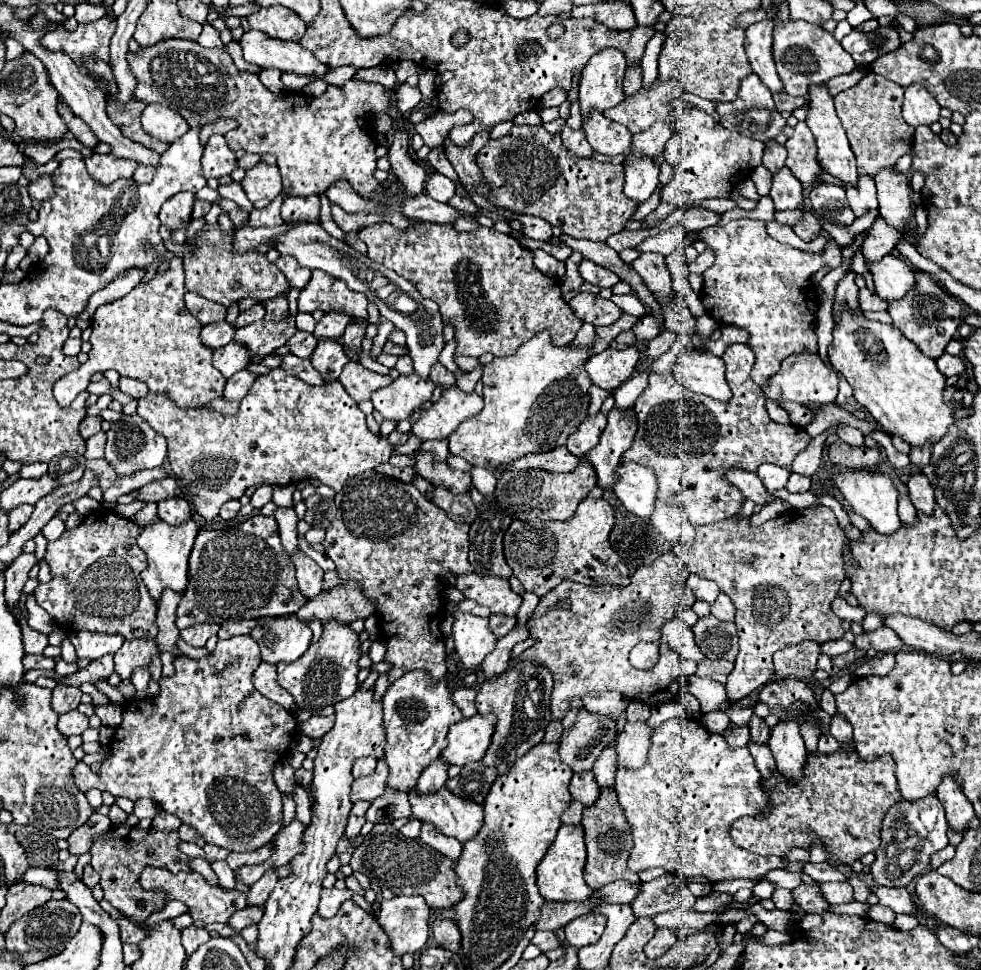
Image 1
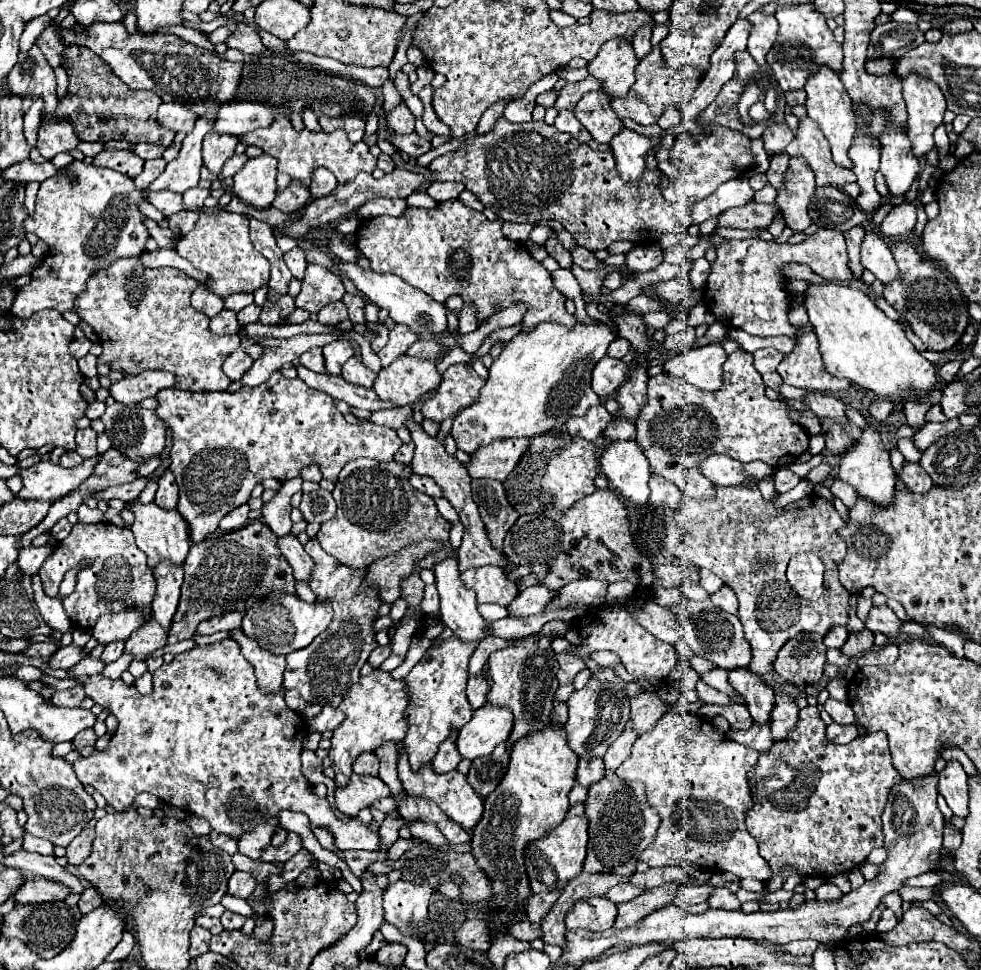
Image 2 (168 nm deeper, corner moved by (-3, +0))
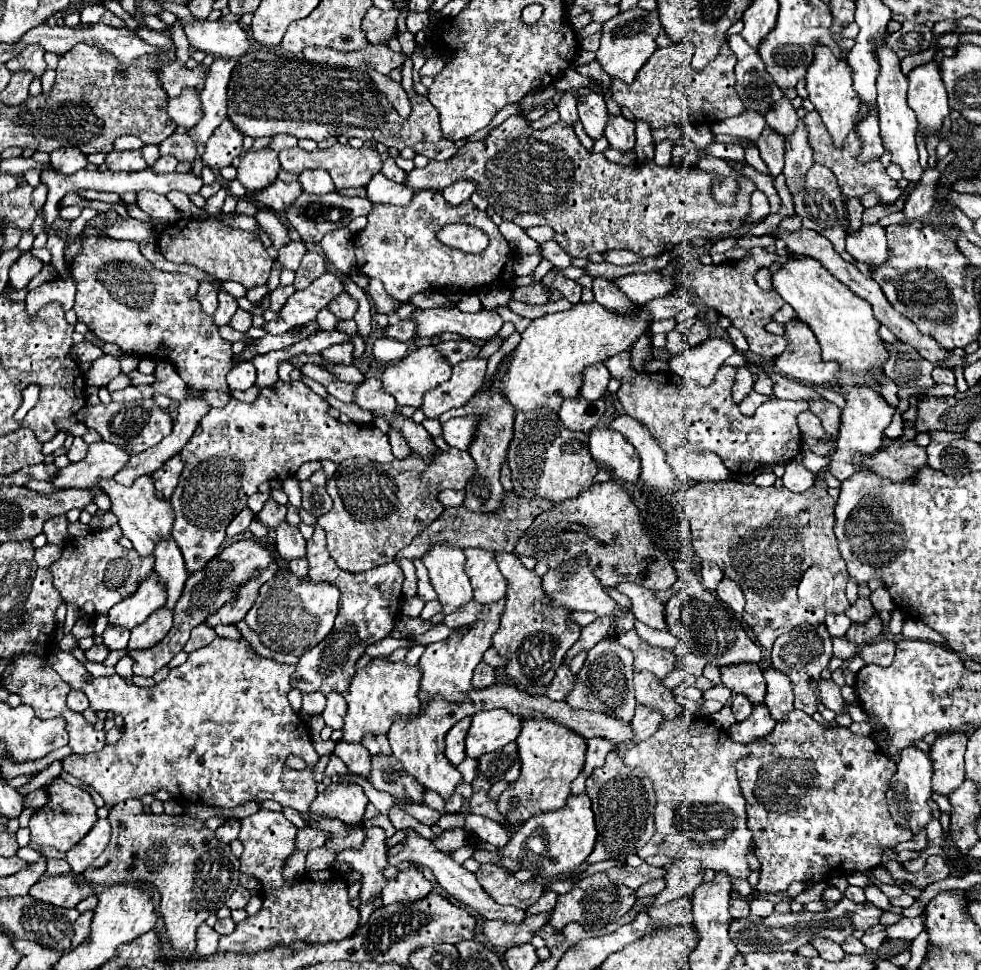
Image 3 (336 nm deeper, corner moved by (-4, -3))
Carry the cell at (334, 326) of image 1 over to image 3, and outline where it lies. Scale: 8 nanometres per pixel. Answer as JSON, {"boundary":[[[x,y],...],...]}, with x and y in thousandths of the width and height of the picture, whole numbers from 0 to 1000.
{"boundary":[[[349,302],[345,304],[345,308],[338,308],[334,319],[343,325],[343,329],[359,329],[361,323],[363,323],[363,310],[355,304],[355,302]]]}

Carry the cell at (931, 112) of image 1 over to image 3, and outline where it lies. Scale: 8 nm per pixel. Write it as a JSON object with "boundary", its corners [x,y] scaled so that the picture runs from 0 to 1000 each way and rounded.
{"boundary":[[[952,63],[936,67],[926,75],[926,110],[934,116],[938,133],[942,137],[958,135],[962,121],[966,121],[966,116],[968,116],[968,110],[966,110],[966,98],[964,98],[962,86],[956,77],[956,67]]]}

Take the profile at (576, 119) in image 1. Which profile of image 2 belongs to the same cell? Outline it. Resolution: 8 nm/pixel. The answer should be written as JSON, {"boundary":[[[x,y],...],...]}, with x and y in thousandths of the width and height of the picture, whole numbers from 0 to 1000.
{"boundary":[[[576,68],[570,71],[567,75],[571,80],[575,80],[578,85],[583,86],[595,82],[600,77],[598,69],[584,71]]]}

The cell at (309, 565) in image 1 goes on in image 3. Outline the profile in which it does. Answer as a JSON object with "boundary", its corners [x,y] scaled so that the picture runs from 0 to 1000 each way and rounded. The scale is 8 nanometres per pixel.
{"boundary":[[[287,539],[281,545],[281,566],[290,576],[308,576],[308,574],[312,574],[312,558],[306,552],[304,543]]]}

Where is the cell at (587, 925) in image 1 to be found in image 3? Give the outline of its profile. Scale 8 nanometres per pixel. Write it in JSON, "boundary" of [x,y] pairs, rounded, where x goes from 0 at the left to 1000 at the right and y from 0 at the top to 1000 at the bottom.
{"boundary":[[[606,900],[601,904],[589,906],[583,919],[571,923],[569,933],[565,935],[565,941],[561,945],[561,954],[565,958],[575,958],[579,952],[585,949],[585,952],[591,952],[597,960],[614,960],[622,952],[628,952],[634,943],[638,943],[646,931],[648,931],[648,925],[644,916],[622,910],[622,906],[616,900]]]}

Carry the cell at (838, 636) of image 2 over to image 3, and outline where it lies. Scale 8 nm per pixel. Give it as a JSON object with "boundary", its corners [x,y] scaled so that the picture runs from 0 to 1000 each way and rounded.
{"boundary":[[[844,634],[842,636],[842,646],[844,646],[844,653],[848,659],[856,659],[862,655],[864,646],[869,644],[866,638],[862,638],[862,634]]]}

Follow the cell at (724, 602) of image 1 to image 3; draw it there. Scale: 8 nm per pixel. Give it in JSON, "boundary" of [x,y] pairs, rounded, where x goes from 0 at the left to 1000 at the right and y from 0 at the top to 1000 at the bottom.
{"boundary":[[[736,597],[736,601],[732,601],[730,613],[732,613],[740,624],[744,624],[744,628],[746,628],[748,632],[756,632],[756,630],[758,630],[758,613],[756,613],[756,607],[752,605],[752,601],[748,601],[748,599],[744,599],[744,597]]]}

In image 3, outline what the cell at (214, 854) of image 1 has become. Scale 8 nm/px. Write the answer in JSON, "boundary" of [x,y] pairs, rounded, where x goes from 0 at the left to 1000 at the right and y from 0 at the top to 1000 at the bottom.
{"boundary":[[[239,846],[239,848],[228,848],[220,855],[220,863],[222,867],[226,869],[236,869],[239,865],[243,865],[243,859],[245,859],[245,846]]]}

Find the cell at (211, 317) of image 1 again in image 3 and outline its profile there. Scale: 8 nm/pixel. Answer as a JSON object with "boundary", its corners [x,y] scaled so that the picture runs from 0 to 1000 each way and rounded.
{"boundary":[[[206,290],[206,292],[204,292],[204,298],[202,298],[200,308],[204,310],[206,321],[208,321],[210,325],[218,325],[218,321],[222,319],[222,300],[218,298],[218,294],[216,294],[216,292]]]}

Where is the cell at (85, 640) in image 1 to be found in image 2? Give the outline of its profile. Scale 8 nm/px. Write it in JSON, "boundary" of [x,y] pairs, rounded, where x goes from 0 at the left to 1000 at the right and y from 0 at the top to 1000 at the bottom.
{"boundary":[[[131,627],[127,631],[103,635],[95,647],[95,656],[101,664],[109,666],[115,660],[129,660],[131,654],[140,649],[144,643],[144,631],[140,631],[140,627]]]}

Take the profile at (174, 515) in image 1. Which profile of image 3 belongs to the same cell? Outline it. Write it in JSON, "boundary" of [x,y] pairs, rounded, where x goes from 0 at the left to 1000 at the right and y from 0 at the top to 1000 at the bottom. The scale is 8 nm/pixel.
{"boundary":[[[179,469],[177,473],[173,473],[173,477],[167,477],[167,481],[163,481],[161,486],[155,488],[159,506],[163,506],[169,516],[173,516],[173,512],[175,512],[175,508],[177,508],[177,504],[179,504],[181,490],[183,490],[186,481],[188,481],[188,479],[186,479],[183,471]]]}

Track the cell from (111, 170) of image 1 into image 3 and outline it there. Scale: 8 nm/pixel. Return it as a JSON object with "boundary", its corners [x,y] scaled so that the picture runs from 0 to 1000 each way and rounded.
{"boundary":[[[114,156],[108,162],[110,176],[147,176],[151,174],[143,156]]]}

